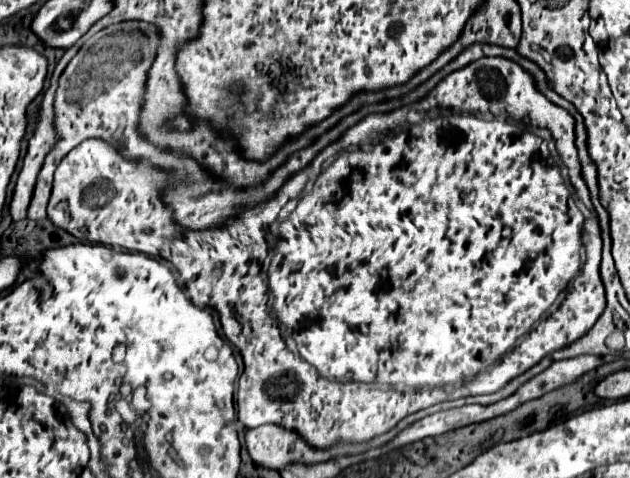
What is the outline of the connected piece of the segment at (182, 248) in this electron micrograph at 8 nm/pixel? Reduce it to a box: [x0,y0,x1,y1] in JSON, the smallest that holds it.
[48,57,606,449]

